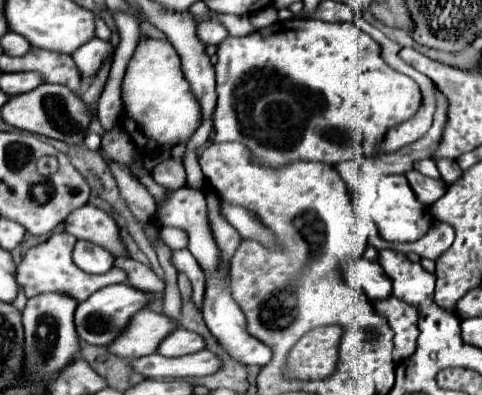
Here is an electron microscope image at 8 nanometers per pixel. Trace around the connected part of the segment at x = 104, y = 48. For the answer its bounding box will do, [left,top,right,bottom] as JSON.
[73,38,113,80]

